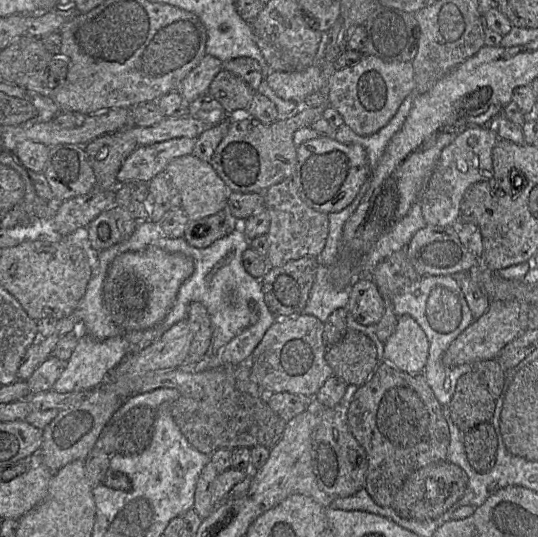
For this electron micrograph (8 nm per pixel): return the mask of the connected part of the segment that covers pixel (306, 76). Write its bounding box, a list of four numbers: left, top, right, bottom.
[266,63,321,106]

